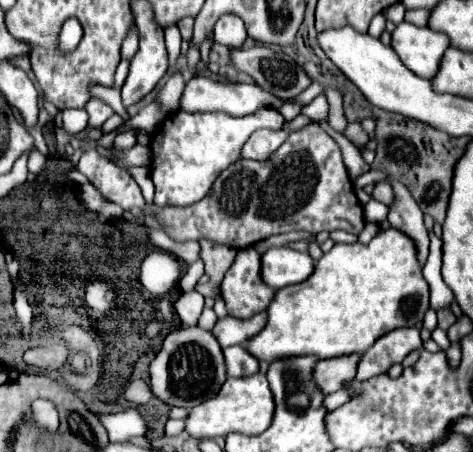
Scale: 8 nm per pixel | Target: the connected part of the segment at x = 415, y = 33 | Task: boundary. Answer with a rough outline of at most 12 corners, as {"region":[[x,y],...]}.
{"region":[[402,22],[392,48],[402,64],[434,78],[450,46],[442,32]]}

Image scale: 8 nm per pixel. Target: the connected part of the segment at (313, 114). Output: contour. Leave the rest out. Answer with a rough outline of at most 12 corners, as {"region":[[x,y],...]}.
{"region":[[324,94],[302,110],[312,120],[328,120],[328,100]]}

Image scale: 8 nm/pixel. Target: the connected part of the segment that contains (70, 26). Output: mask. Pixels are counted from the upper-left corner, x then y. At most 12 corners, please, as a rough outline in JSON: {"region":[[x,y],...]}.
{"region":[[68,18],[60,32],[60,50],[70,52],[82,38],[82,26]]}

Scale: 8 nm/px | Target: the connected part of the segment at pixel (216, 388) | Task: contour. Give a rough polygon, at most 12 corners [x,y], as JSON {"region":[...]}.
{"region":[[168,332],[150,364],[154,396],[194,408],[228,376],[212,332]]}

